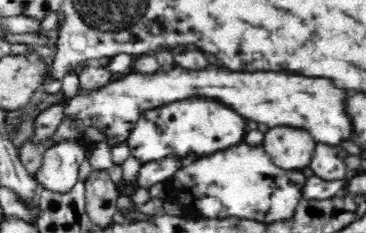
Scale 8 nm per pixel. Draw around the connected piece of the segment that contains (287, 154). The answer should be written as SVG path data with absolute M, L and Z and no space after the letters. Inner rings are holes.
M273 127L265 133L263 147L277 167L284 170L302 170L311 163L315 141L303 129Z

